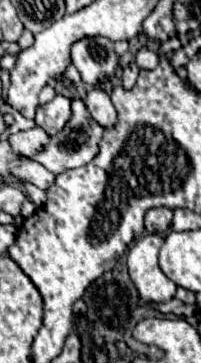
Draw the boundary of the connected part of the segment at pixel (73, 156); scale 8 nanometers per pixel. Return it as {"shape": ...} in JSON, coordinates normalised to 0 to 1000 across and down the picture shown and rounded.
{"shape":[[[368,273],[358,278],[358,328],[338,333],[338,344],[279,372],[279,377],[249,377],[249,388],[239,388],[239,399],[199,416],[199,421],[179,421],[169,433],[149,433],[149,438],[169,438],[169,444],[189,444],[199,455],[219,455],[239,471],[259,471],[269,482],[299,482],[299,477],[318,477],[328,466],[378,466],[378,460],[418,460],[428,449],[448,449],[468,433],[478,433],[478,421],[498,416],[498,388],[507,388],[507,372],[517,372],[517,355],[448,322],[448,311],[438,311],[438,300],[418,295],[418,284],[398,278],[398,273]]]}

